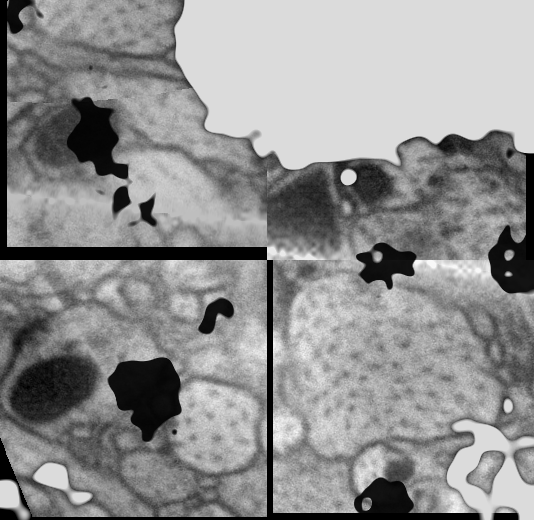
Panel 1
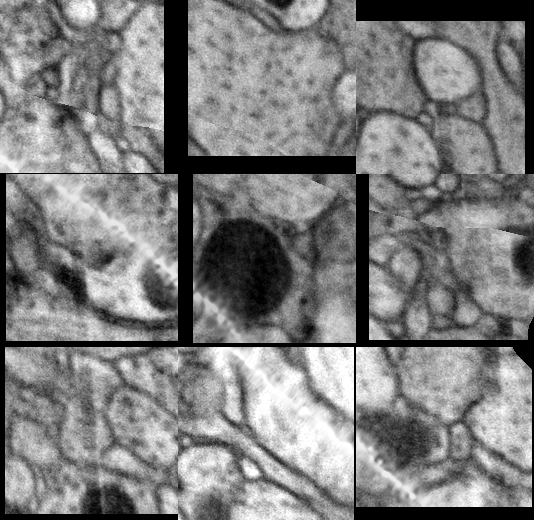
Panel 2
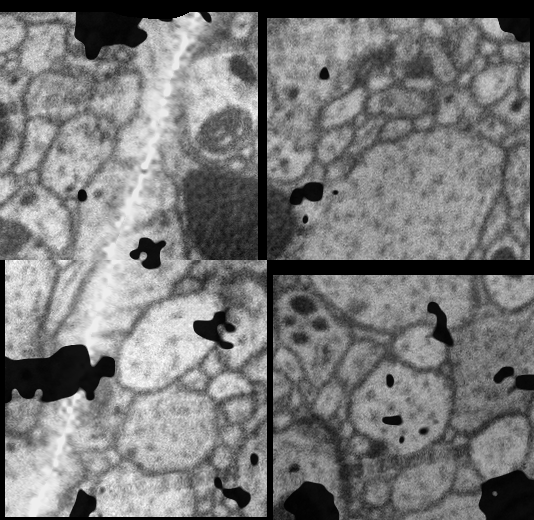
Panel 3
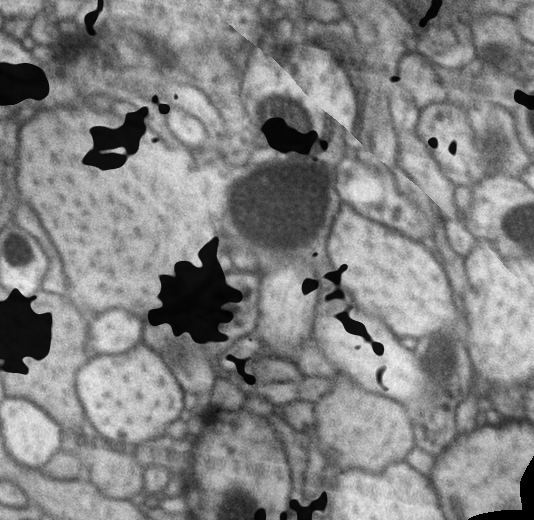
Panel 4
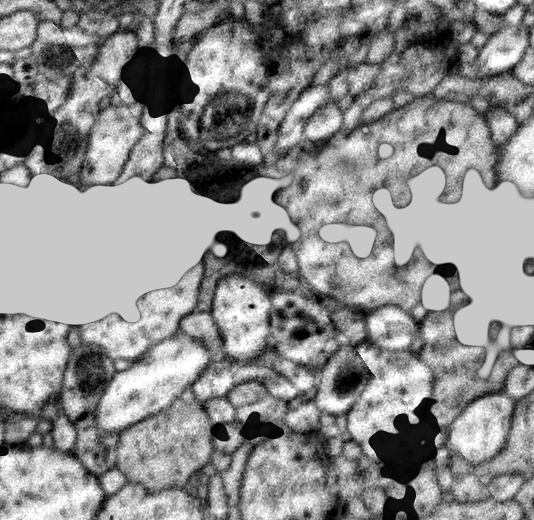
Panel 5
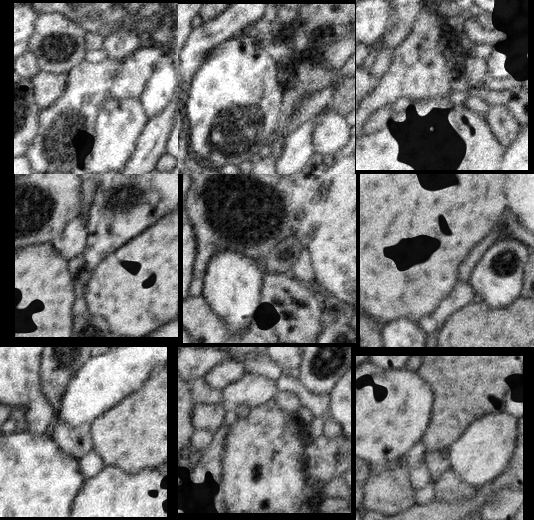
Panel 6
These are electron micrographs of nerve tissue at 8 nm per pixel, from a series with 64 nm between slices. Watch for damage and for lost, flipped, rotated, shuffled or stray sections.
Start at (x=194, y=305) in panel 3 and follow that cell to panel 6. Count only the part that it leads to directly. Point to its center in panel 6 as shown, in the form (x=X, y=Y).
(x=106, y=379)

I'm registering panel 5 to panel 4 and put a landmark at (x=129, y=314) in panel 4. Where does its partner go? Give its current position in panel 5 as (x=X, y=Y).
(x=380, y=312)

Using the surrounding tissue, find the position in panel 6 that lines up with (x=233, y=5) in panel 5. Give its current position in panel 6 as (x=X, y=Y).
(x=242, y=20)

